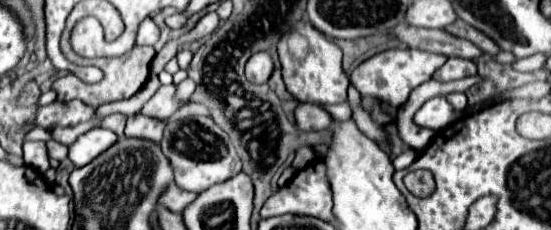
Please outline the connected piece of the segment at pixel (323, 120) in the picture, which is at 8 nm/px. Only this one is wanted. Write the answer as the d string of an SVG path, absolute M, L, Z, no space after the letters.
M299 103L295 109L295 119L297 127L301 131L325 131L331 127L333 117L319 105L309 105L309 103Z

